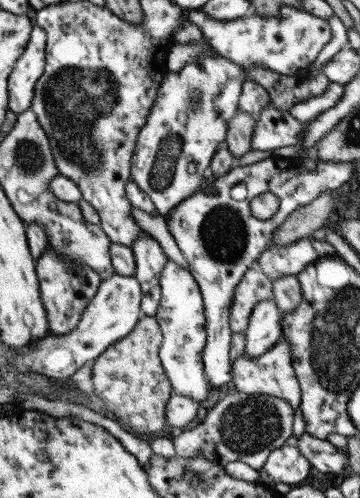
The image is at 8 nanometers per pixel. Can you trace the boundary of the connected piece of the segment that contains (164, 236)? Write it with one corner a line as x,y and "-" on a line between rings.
134,207
131,208
131,214
135,217
136,223
140,224
142,231
148,232
152,238
156,238
156,242
160,244
160,248
164,250
168,260
188,269
188,261
171,236
164,216
160,214
154,216

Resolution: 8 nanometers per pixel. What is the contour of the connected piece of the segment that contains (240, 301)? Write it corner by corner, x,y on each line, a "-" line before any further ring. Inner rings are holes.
256,266
244,273
240,285
234,289
230,307
229,325
233,334
245,332
254,307
262,301
273,300
273,290
271,278

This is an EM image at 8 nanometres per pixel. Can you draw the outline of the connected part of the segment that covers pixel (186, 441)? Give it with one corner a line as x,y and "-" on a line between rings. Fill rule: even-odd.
232,389
208,411
207,416
199,425
187,431
182,430
172,438
175,452
182,458
201,456
212,462
219,462
223,467
227,462
245,462
248,466
259,470
265,465
272,450
291,442
294,413
295,411
289,402
283,398
268,396
267,394
246,394

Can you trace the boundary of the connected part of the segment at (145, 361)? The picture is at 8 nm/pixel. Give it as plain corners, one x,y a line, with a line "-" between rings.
142,316
124,338
111,344
92,362
92,384
108,413
124,427
150,438
167,424
165,408
173,388
159,358
163,332
156,317

